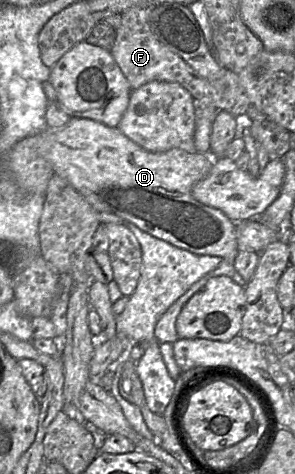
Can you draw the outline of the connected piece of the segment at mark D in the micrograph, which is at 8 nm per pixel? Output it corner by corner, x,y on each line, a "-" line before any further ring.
71,118
64,126
38,133
40,139
37,143
37,152
46,159
53,167
54,174
66,179
99,213
111,213
124,221
128,221
136,225
144,232
155,238
166,241
173,246
187,250
198,255
218,256
223,260
234,262
239,250
237,247
237,223
230,220
221,210
204,205
197,201
192,195
192,189
196,183
208,176
214,164
214,157
208,154
189,153
179,148
173,148
165,152
150,152
125,136
118,127
108,127
100,122
87,118

